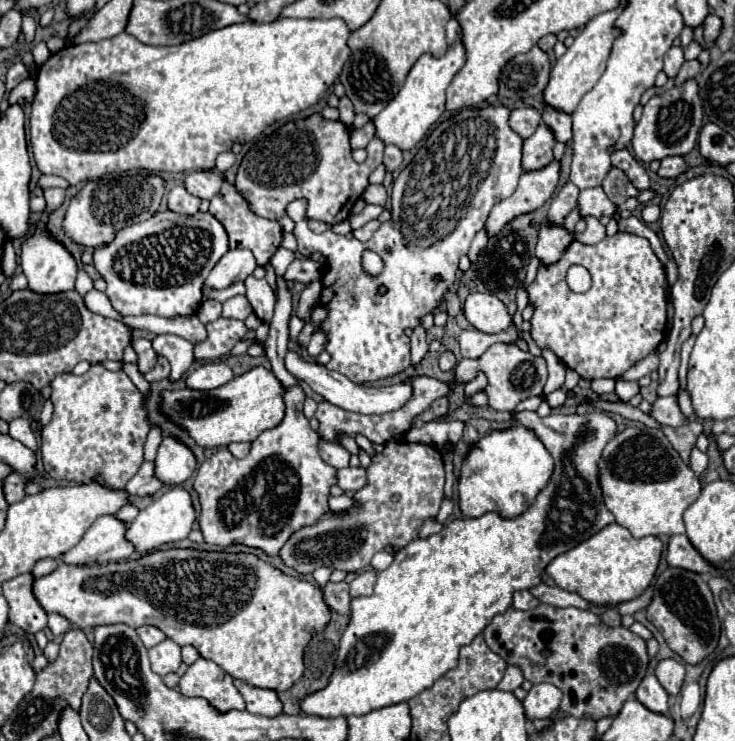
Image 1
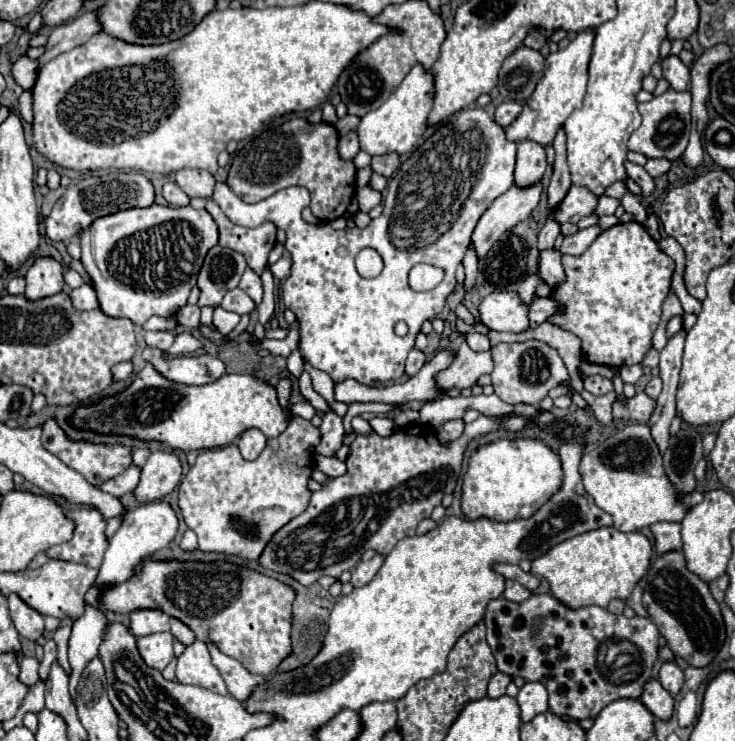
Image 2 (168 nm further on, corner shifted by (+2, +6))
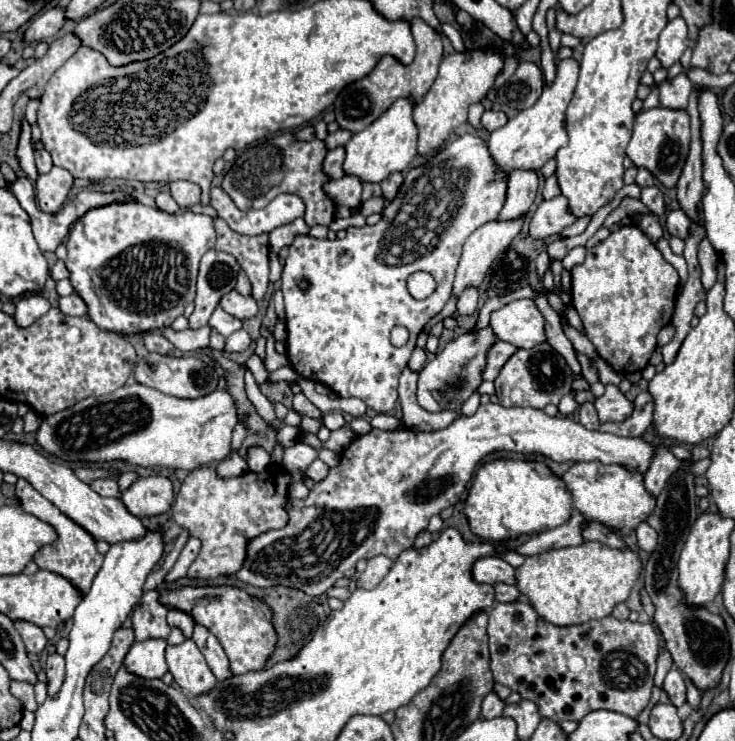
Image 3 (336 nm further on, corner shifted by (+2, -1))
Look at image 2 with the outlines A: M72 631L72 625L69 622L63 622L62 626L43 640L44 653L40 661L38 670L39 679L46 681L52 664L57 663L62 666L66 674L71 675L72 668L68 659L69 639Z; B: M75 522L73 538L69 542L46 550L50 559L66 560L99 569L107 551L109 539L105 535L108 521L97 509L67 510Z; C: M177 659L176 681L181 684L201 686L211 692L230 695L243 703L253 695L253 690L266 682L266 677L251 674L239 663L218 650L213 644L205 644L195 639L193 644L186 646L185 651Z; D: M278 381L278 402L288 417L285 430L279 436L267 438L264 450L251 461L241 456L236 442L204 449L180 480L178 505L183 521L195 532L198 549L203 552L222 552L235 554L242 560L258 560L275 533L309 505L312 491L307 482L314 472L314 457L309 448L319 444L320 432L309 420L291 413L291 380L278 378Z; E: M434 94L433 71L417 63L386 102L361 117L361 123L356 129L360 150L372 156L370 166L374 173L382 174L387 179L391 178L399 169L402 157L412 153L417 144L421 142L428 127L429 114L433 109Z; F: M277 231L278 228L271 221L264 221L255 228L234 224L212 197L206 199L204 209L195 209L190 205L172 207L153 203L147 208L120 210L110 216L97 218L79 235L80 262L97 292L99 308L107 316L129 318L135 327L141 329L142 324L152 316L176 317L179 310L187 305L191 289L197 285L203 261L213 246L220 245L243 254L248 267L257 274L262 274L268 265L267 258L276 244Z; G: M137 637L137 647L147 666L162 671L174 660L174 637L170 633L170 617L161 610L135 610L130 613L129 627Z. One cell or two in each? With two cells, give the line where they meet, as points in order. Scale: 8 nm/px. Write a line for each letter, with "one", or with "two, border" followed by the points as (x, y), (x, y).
A: two, border (51, 637), (57, 652), (56, 662)
B: one
C: two, border (208, 645), (212, 663), (217, 668), (230, 694)
D: one
E: two, border (372, 157), (375, 154), (388, 151), (394, 151), (401, 157)
F: two, border (204, 209), (216, 224), (218, 244)
G: two, border (169, 632), (150, 633), (137, 638)

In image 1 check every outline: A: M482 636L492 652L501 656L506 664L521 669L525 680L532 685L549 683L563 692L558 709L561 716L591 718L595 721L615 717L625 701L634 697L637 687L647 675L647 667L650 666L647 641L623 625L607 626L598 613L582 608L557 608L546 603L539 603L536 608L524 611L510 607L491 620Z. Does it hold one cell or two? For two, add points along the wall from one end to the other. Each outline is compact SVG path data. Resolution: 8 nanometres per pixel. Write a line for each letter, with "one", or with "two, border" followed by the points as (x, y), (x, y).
A: one

